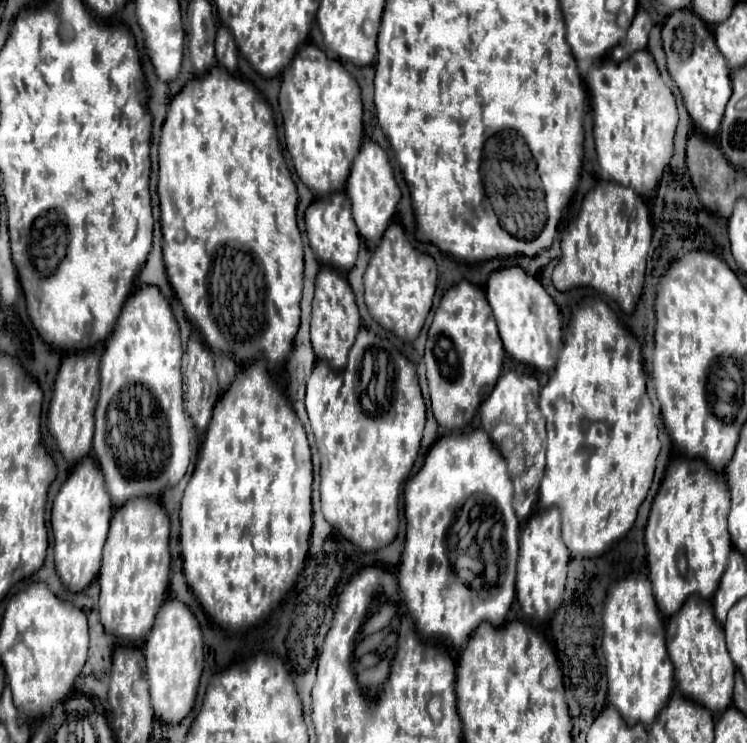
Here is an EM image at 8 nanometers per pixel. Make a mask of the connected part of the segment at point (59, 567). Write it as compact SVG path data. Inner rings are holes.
M93 457L77 463L69 479L59 489L53 501L51 529L55 535L55 571L67 591L79 593L99 575L101 551L109 533L109 521L113 517L113 505L109 493L105 493L105 481Z

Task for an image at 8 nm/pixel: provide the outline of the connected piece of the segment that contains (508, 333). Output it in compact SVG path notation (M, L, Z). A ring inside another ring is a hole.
M511 267L491 273L485 293L507 355L517 363L533 367L535 371L551 371L559 361L559 353L565 345L565 335L561 343L559 309L543 285L535 277L529 277L523 269Z

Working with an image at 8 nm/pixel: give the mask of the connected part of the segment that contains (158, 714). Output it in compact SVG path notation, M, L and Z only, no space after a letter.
M169 597L161 605L157 621L145 641L143 655L147 661L147 679L149 679L155 719L159 719L161 723L179 725L195 705L205 657L203 657L203 639L199 623L193 617L193 613L175 597Z

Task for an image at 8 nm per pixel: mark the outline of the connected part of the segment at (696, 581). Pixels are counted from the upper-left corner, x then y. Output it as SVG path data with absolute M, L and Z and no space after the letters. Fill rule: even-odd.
M679 457L669 463L645 529L649 579L663 617L673 617L691 595L705 601L713 599L731 553L727 515L729 487L723 475L713 473L703 461L697 459ZM681 549L687 557L687 569L683 573L677 567L677 553Z

